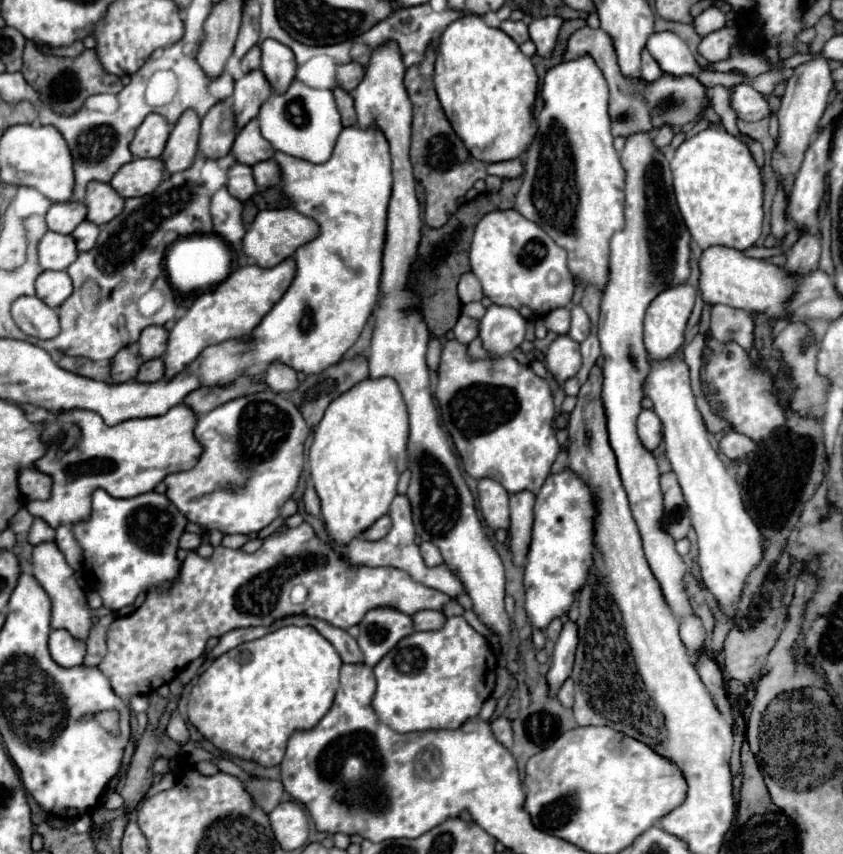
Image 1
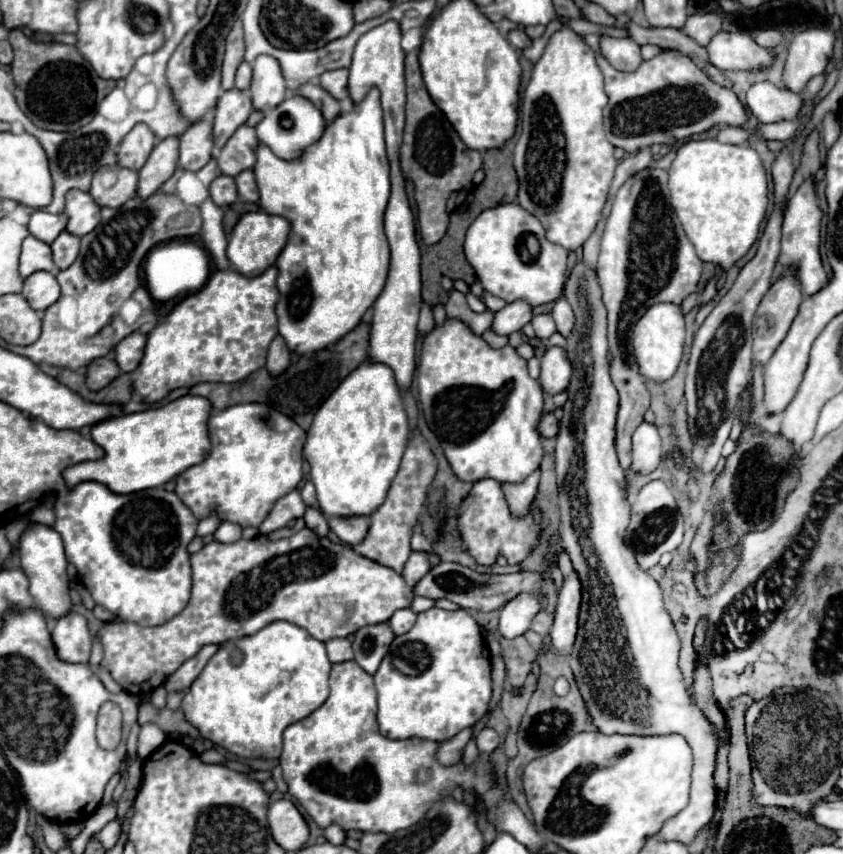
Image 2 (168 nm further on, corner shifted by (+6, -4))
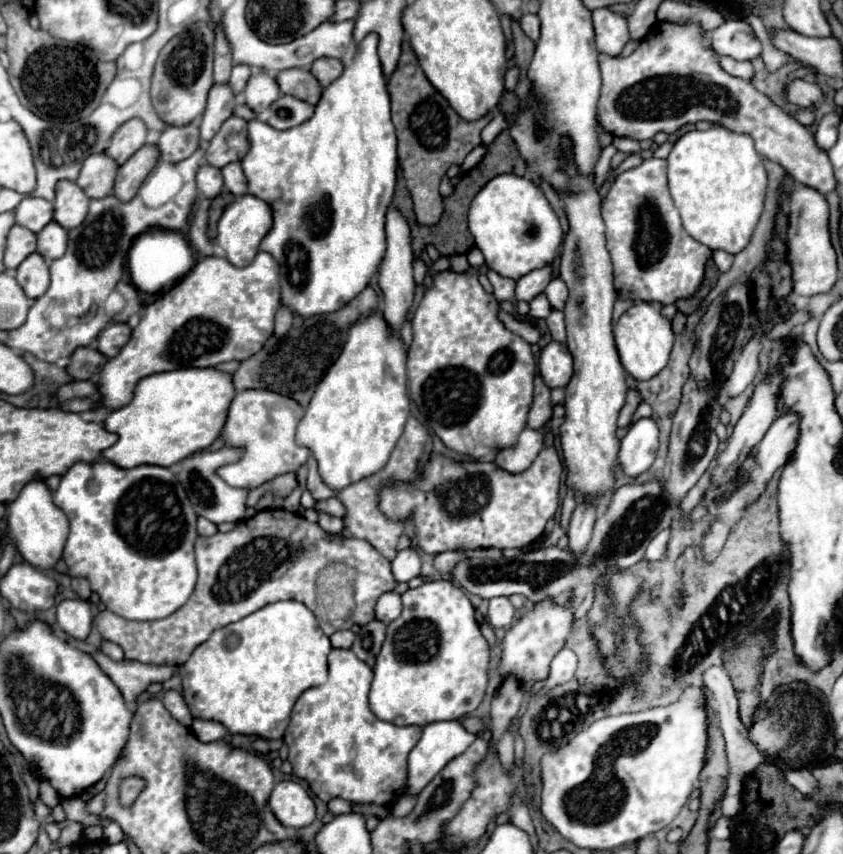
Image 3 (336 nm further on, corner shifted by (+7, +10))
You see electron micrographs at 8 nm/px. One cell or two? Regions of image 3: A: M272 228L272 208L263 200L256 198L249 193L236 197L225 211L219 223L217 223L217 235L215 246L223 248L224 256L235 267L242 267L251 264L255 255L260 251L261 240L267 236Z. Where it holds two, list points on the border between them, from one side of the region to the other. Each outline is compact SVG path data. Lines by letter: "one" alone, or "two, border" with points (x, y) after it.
A: one

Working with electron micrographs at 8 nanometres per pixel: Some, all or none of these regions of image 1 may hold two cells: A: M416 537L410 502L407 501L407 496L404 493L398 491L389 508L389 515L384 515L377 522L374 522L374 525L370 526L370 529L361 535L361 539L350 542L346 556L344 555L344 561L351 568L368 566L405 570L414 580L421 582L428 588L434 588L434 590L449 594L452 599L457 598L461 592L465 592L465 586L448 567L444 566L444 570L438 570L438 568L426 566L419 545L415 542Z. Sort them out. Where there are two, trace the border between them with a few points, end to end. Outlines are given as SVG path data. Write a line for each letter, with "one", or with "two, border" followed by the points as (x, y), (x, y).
A: two, border (389, 514), (391, 520), (390, 529), (383, 537), (375, 540), (361, 539)

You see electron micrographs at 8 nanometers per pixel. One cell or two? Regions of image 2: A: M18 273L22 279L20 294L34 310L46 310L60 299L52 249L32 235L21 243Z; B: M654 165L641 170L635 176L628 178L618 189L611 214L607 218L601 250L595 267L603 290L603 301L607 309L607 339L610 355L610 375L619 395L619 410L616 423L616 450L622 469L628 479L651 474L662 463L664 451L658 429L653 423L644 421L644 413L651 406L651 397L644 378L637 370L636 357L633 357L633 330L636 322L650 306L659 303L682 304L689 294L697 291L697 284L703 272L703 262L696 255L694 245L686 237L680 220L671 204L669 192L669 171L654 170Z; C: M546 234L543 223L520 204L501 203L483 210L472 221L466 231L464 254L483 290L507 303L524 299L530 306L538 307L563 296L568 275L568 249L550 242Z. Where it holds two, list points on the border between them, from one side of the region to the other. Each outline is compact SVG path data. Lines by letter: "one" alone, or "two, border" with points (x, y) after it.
A: two, border (55, 272), (40, 269), (29, 273), (22, 280)
B: two, border (644, 421), (633, 432), (631, 437), (631, 462), (629, 469), (634, 475)
C: one

